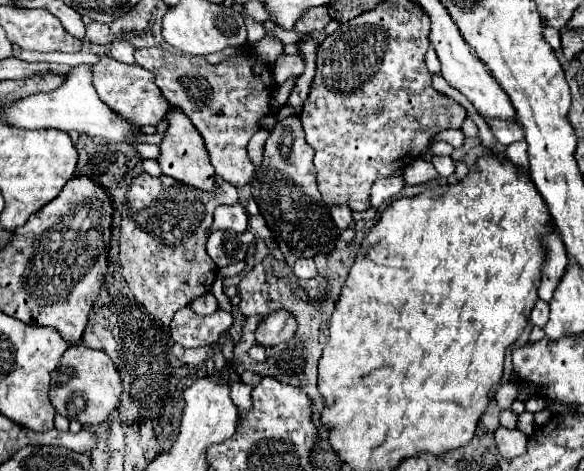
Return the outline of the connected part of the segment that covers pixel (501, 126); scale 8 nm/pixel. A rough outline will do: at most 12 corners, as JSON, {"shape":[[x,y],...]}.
{"shape":[[487,120],[495,140],[509,146],[525,138],[517,120]]}

